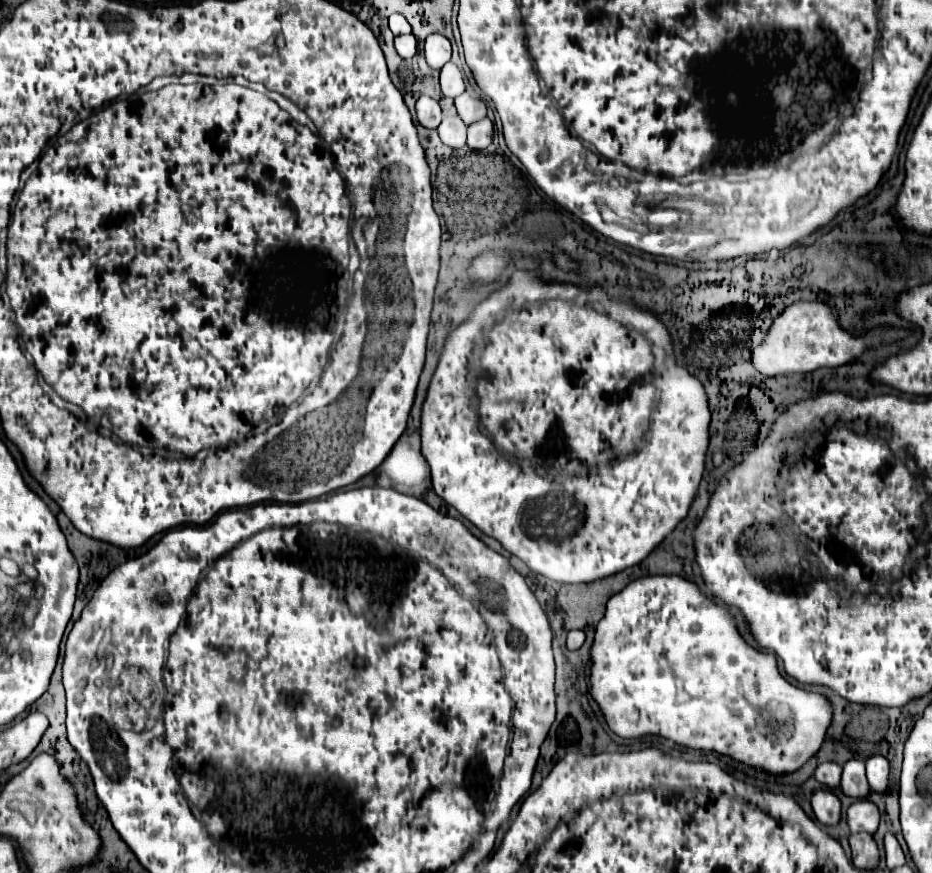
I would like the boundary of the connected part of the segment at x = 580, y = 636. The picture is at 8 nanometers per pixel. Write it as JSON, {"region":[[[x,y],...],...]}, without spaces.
{"region":[[[569,631],[567,633],[567,649],[569,651],[579,649],[583,645],[583,641],[585,641],[585,633],[583,631]]]}

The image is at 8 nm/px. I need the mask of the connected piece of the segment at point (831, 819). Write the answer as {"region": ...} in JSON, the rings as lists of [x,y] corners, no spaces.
{"region":[[[821,787],[813,793],[811,805],[813,805],[813,813],[815,813],[815,817],[819,819],[821,825],[833,827],[833,825],[839,823],[839,819],[841,819],[841,801],[827,787]]]}

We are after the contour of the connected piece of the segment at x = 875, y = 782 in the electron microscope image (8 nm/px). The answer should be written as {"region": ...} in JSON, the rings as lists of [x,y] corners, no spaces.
{"region":[[[881,755],[867,759],[867,781],[871,785],[871,791],[883,793],[889,781],[889,761],[883,759]]]}

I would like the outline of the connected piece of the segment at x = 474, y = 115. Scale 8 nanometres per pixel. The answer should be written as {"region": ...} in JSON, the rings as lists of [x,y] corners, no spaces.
{"region":[[[463,93],[455,99],[455,107],[459,117],[463,119],[465,125],[471,125],[475,121],[481,121],[487,115],[487,107],[479,97],[473,97],[469,93]]]}

